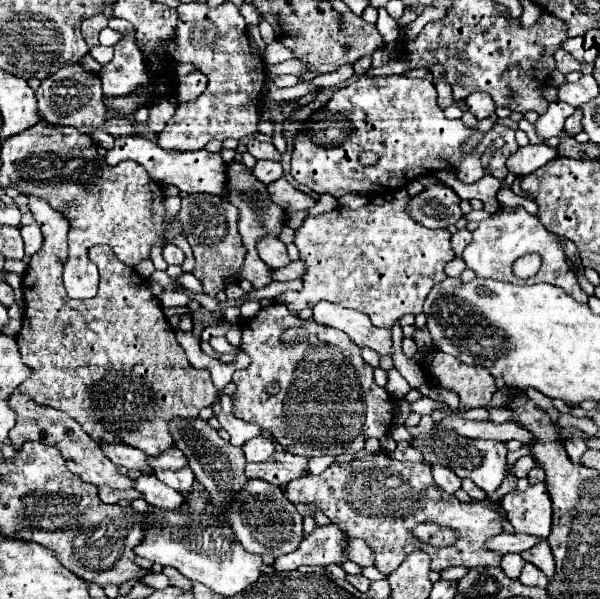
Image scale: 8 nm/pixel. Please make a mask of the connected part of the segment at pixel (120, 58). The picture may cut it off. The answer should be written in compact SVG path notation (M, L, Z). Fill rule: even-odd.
M112 17L108 27L122 33L122 39L114 45L114 59L102 67L98 77L102 79L104 97L124 97L126 93L148 85L148 77L144 73L144 57L136 45L136 31L130 21Z

